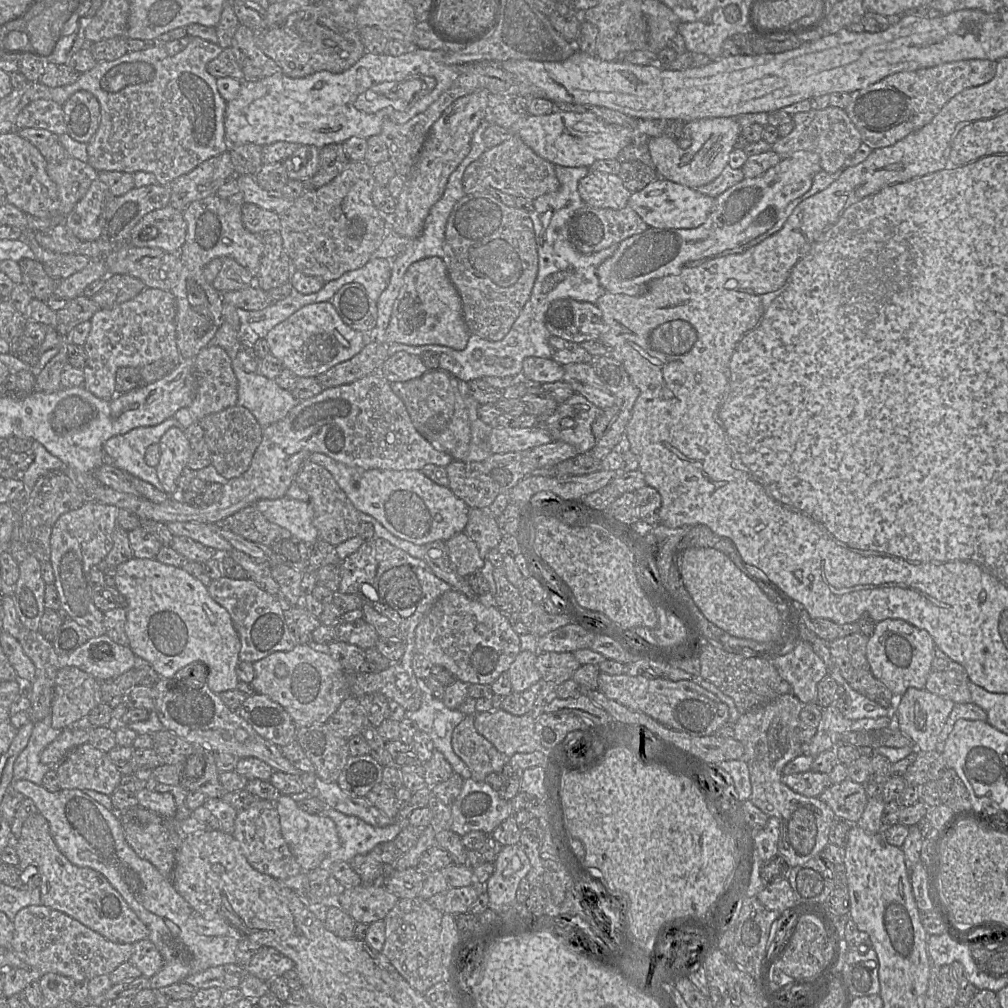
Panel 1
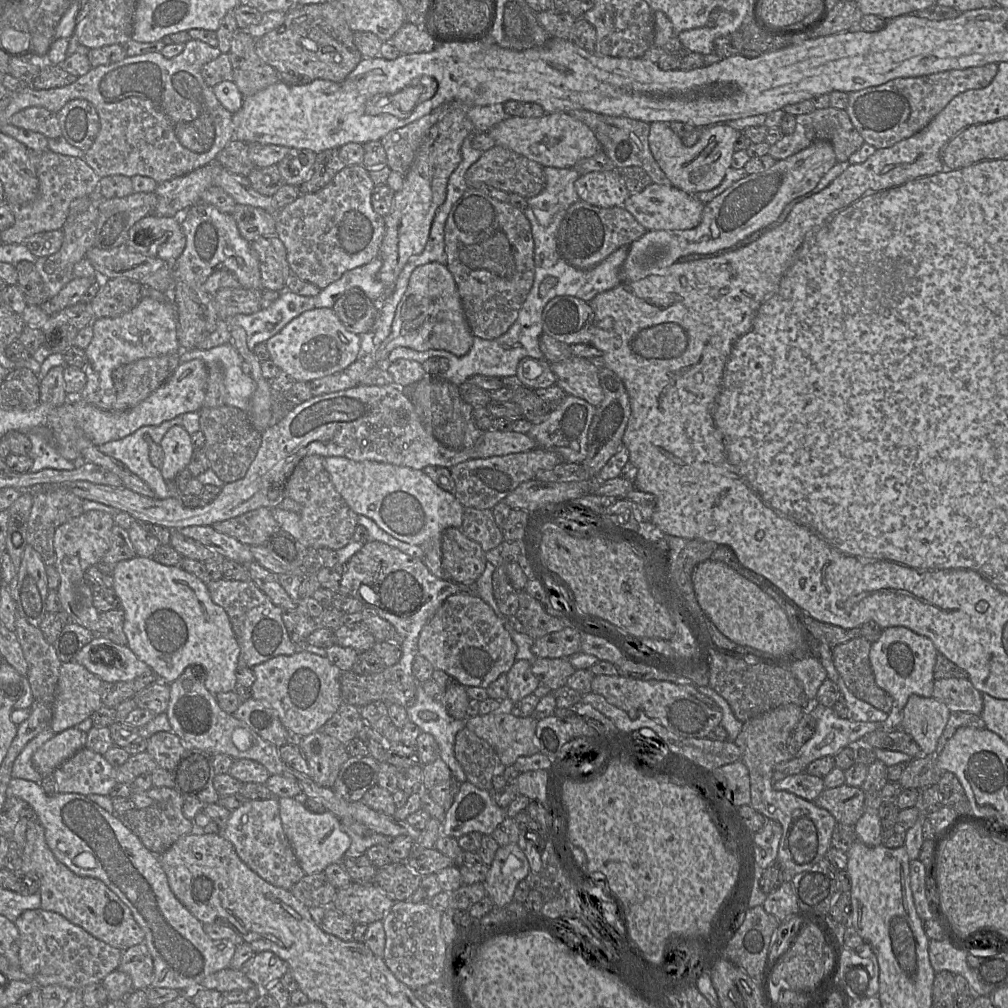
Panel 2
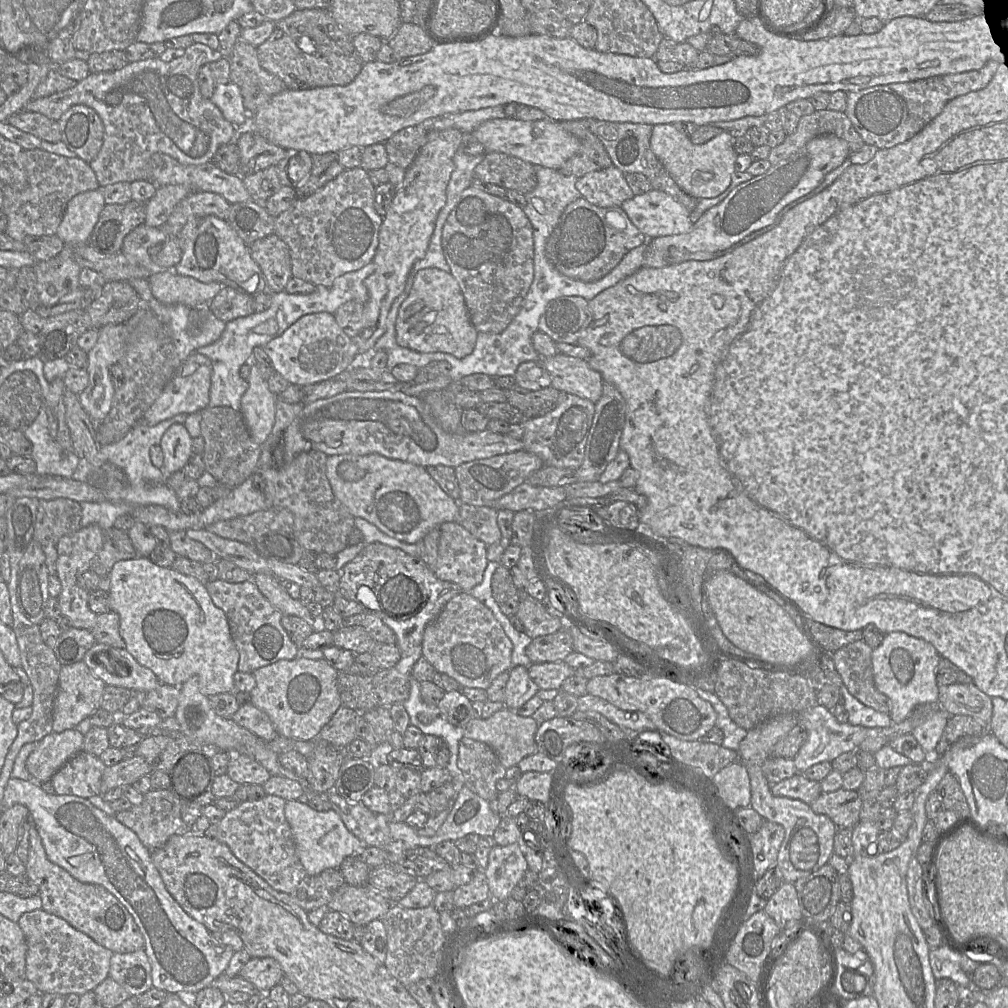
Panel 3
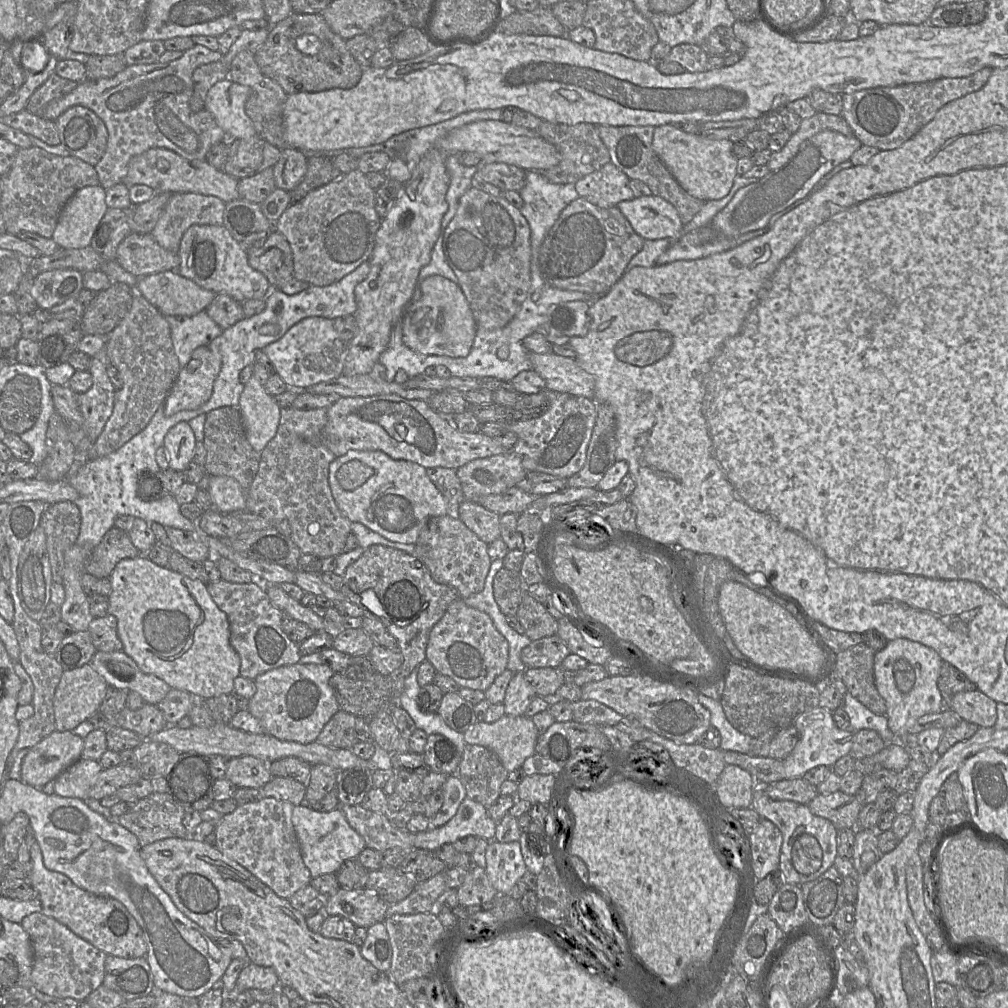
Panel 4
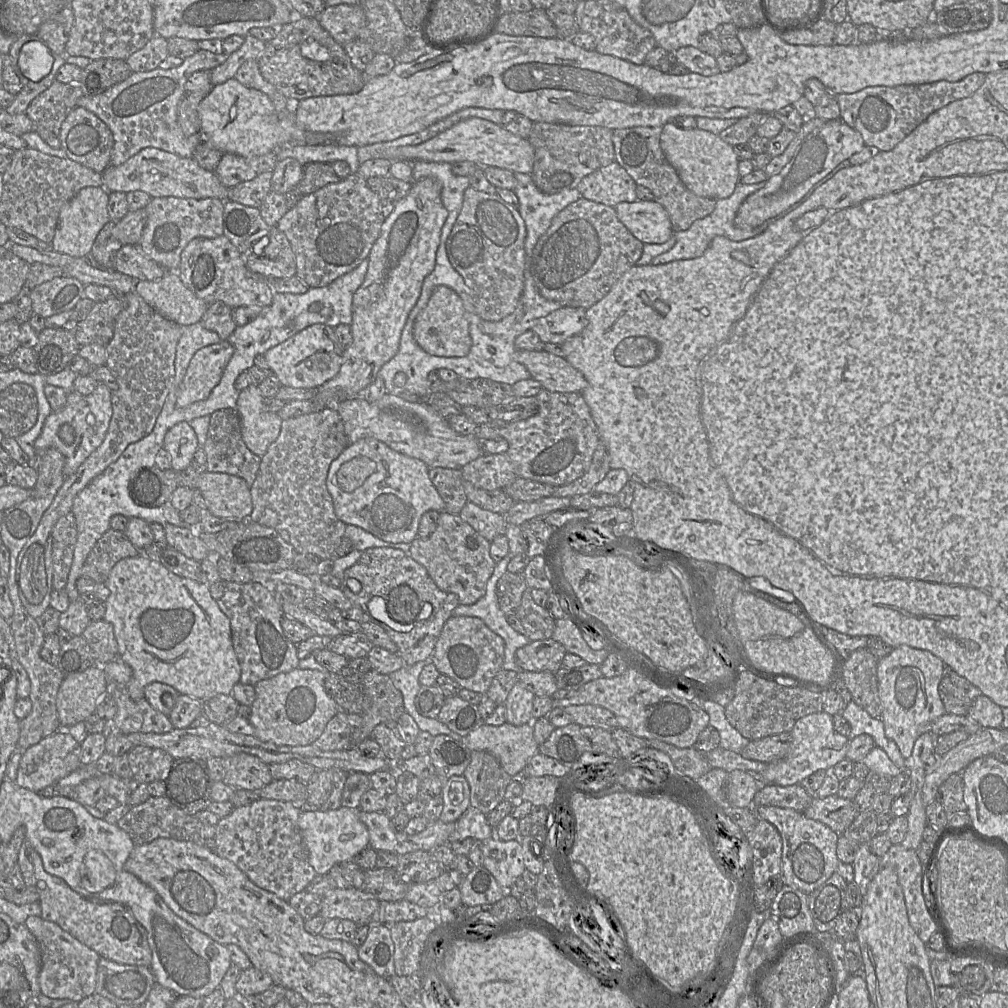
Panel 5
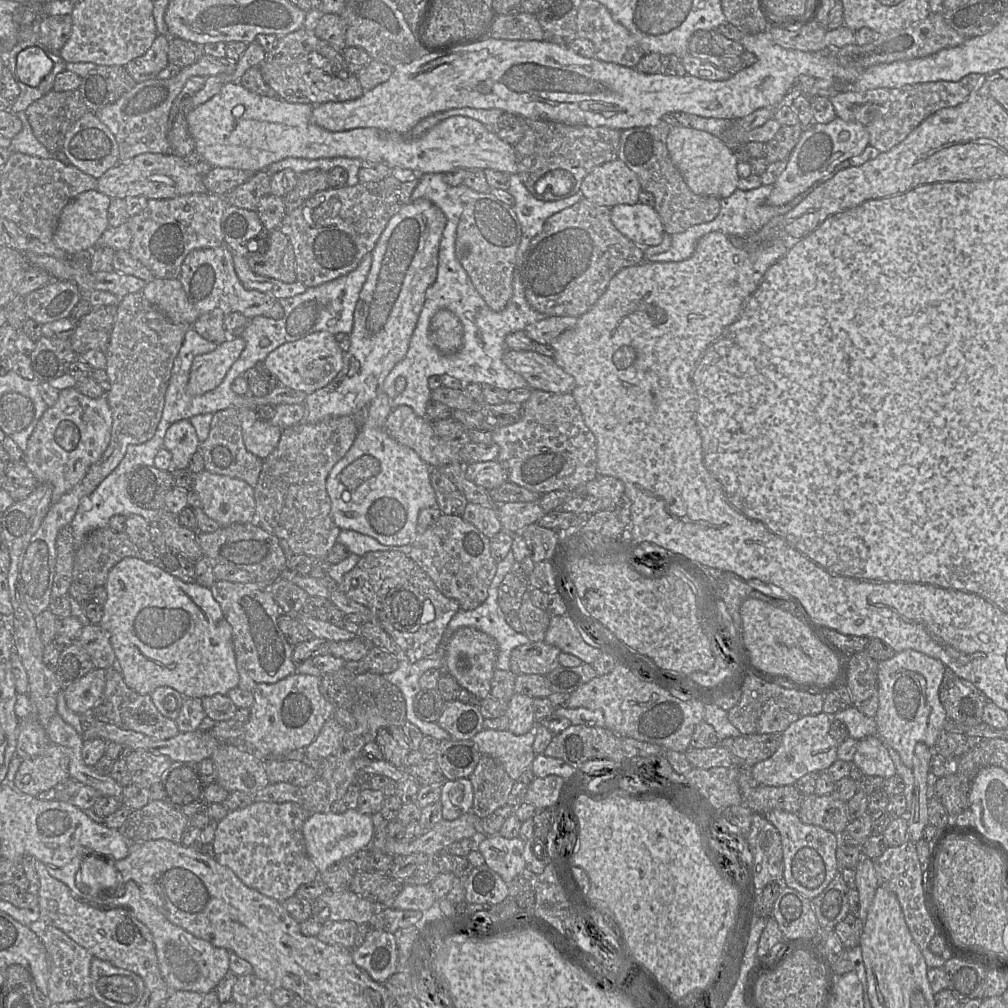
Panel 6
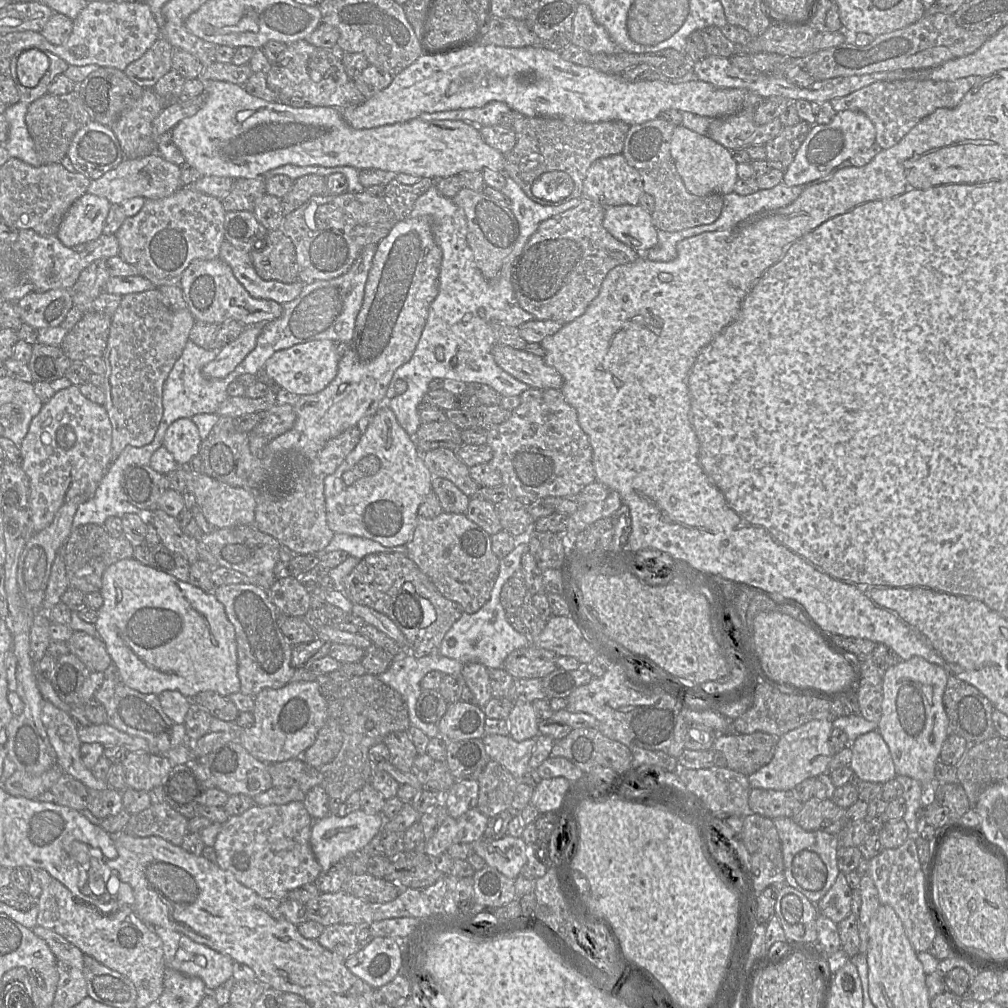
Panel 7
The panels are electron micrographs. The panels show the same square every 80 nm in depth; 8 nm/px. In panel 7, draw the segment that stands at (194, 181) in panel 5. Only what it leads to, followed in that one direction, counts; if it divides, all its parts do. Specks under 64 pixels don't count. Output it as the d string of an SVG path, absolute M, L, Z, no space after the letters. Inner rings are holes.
M150 154L139 158L125 158L116 168L108 171L99 179L91 181L88 193L104 197L111 204L123 204L136 197L165 198L182 187L181 166L165 160L159 154Z

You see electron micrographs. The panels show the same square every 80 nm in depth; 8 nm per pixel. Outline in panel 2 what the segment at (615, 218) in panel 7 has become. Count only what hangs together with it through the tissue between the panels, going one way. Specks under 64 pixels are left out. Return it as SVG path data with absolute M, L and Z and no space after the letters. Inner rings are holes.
M652 183L643 191L631 194L622 205L647 231L688 230L699 225L705 204L693 195L687 194L672 185Z

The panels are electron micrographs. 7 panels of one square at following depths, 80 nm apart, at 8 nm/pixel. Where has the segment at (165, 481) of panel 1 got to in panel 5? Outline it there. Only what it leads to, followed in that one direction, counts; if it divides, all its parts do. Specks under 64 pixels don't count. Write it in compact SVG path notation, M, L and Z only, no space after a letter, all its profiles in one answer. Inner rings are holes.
M185 421L170 428L164 437L163 448L170 454L171 469L177 472L183 471L191 464L198 447L197 435Z

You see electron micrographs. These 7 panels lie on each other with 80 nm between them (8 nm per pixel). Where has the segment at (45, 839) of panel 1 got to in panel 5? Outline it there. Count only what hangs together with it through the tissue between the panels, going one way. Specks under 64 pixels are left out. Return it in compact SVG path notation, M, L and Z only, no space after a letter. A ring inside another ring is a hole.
M35 850L32 863L41 917L44 920L56 923L102 958L124 965L150 967L152 954L147 933L127 907L114 902L103 902L81 896L72 890L63 879L47 873L41 856Z

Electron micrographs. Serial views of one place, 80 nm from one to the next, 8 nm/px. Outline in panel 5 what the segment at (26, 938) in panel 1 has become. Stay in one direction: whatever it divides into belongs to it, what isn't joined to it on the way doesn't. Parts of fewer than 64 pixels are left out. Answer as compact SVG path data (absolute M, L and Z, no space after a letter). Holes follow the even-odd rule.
M29 916L26 927L36 938L40 948L39 985L41 993L53 999L69 999L79 1003L95 993L97 968L100 956L63 930L41 916Z

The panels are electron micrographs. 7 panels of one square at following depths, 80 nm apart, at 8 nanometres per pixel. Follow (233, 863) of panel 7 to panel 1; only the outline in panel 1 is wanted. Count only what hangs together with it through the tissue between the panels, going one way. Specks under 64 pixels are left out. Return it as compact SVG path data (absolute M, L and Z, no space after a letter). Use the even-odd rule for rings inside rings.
M258 800L249 807L239 810L232 836L239 842L249 864L257 871L284 880L302 871L281 834L276 804L269 800Z

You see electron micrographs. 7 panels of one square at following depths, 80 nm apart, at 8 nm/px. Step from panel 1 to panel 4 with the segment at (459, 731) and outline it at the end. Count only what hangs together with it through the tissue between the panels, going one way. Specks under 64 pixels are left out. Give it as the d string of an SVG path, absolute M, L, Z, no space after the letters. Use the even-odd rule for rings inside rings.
M466 744L456 774L465 787L467 797L488 808L501 795L501 785L508 779L509 772L503 767L497 755L488 748Z

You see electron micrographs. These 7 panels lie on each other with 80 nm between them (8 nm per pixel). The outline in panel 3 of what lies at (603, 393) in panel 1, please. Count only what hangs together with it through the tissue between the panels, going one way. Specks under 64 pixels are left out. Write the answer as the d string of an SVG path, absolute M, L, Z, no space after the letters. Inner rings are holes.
M558 353L541 361L551 375L551 386L561 393L574 394L595 404L601 398L604 380L587 360Z

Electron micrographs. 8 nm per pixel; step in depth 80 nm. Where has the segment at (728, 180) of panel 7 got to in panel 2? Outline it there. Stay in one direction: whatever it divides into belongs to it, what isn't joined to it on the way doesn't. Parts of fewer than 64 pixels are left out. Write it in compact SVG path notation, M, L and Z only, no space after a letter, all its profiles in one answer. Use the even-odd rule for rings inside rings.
M650 123L649 147L651 153L669 178L671 185L683 192L695 195L717 187L731 167L734 144L739 133L726 123L718 123L701 129L698 142L692 147L686 147L682 139L666 123Z

